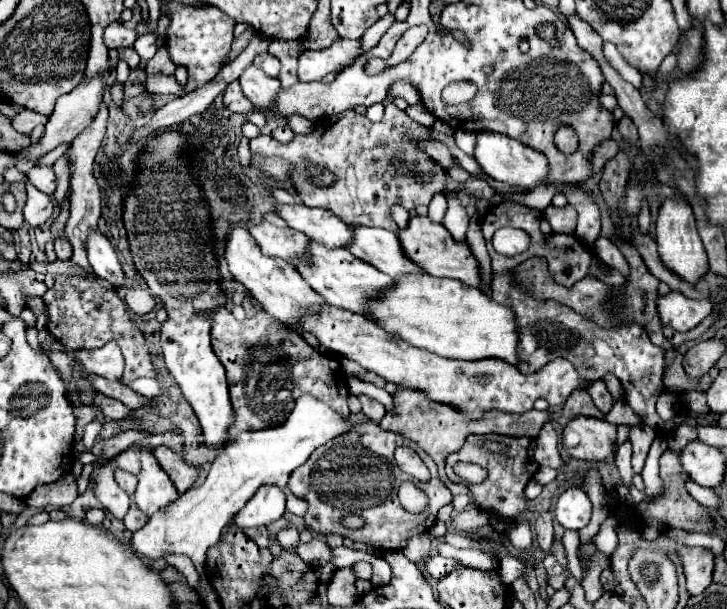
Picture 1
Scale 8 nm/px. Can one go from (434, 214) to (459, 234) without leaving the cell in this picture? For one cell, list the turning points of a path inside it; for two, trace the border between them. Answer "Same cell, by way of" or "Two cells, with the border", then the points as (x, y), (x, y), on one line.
Two cells, with the border (442, 223), (445, 212), (448, 208), (448, 202), (445, 192)

